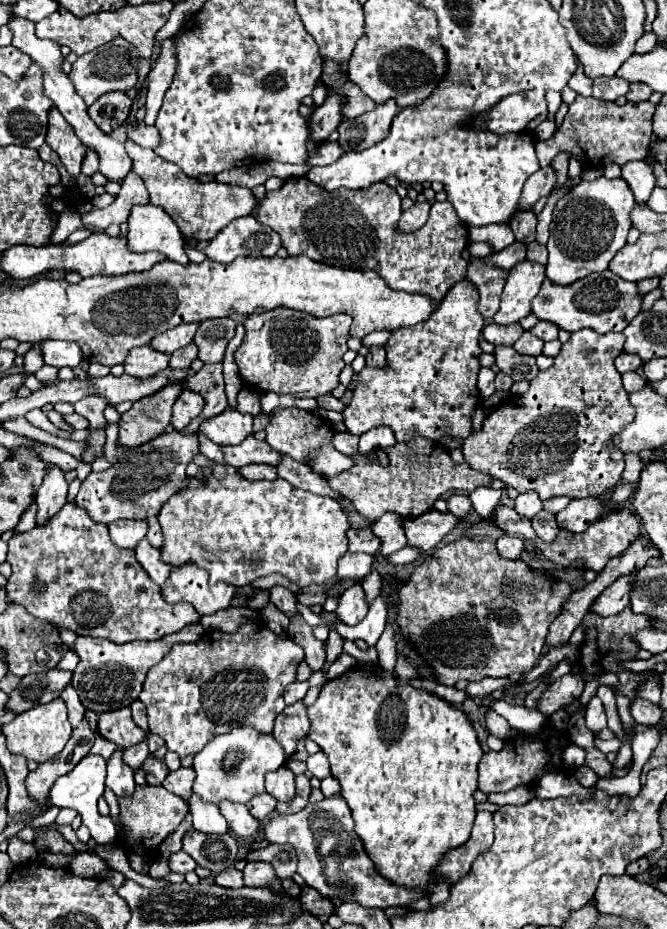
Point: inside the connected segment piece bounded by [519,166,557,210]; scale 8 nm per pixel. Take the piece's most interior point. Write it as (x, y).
(543, 181)

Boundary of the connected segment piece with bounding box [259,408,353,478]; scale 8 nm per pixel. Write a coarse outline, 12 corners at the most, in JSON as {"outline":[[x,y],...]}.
{"outline":[[277,408],[265,426],[273,450],[333,478],[353,458],[333,448],[331,420]]}

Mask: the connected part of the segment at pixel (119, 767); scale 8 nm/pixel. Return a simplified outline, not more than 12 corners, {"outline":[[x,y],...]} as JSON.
{"outline":[[115,748],[107,760],[107,786],[117,796],[133,794],[133,770]]}

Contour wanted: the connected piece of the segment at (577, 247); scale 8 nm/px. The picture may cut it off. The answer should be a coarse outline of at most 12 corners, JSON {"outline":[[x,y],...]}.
{"outline":[[623,178],[581,180],[553,212],[547,278],[603,272],[627,244]]}

